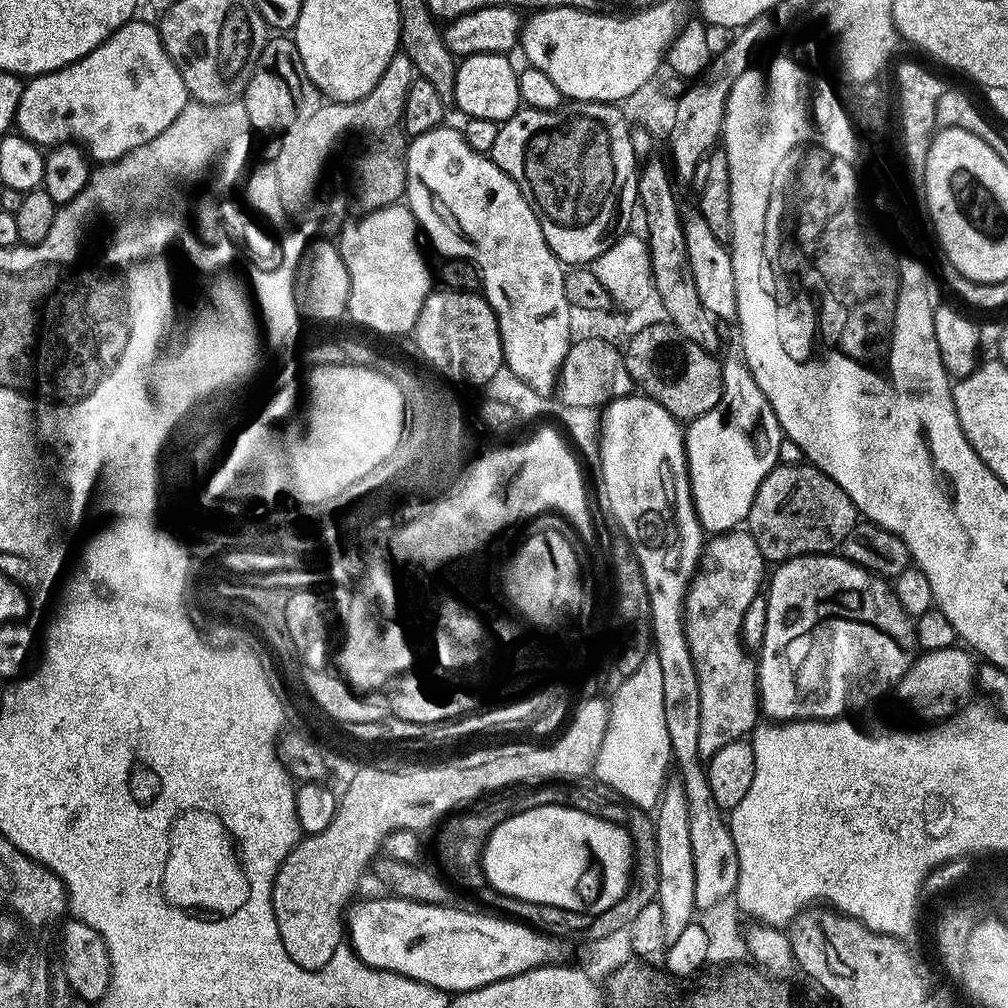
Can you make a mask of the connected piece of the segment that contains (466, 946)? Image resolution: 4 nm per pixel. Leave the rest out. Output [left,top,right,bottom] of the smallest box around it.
[346,899,530,994]

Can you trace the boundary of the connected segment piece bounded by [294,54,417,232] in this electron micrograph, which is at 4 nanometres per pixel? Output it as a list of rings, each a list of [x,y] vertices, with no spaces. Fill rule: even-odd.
[[[397,54],[390,58],[390,62],[386,66],[386,70],[382,74],[382,78],[378,78],[378,86],[374,86],[374,90],[370,90],[370,94],[359,98],[348,98],[343,102],[324,102],[321,103],[318,114],[314,118],[314,122],[310,122],[310,130],[306,134],[306,142],[302,142],[302,150],[295,153],[296,172],[304,179],[304,184],[308,188],[312,188],[312,208],[316,211],[316,220],[320,223],[320,228],[324,232],[336,232],[339,228],[344,228],[348,223],[359,222],[365,216],[376,212],[379,208],[386,208],[391,204],[401,203],[405,199],[406,189],[408,186],[408,142],[409,135],[404,130],[404,107],[406,106],[406,94],[410,90],[412,81],[417,79],[416,67],[410,62],[410,58],[403,54]]]

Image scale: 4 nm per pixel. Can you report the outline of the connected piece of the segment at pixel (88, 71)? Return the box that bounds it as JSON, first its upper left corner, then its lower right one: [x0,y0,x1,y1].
[15,18,190,164]

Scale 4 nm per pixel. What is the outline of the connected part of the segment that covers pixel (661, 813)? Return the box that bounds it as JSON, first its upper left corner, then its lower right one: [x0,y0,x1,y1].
[656,774,696,928]

